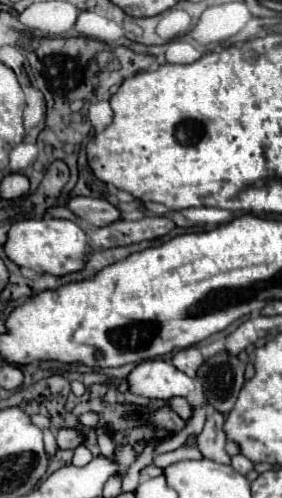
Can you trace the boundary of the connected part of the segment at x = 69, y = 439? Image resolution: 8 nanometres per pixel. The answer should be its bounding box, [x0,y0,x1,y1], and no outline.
[57,429,81,449]

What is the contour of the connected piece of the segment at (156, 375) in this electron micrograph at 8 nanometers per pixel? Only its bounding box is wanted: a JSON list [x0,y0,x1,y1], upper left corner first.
[127,359,195,401]

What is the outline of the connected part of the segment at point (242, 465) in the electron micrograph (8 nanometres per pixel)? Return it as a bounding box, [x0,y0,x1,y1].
[231,455,253,473]

